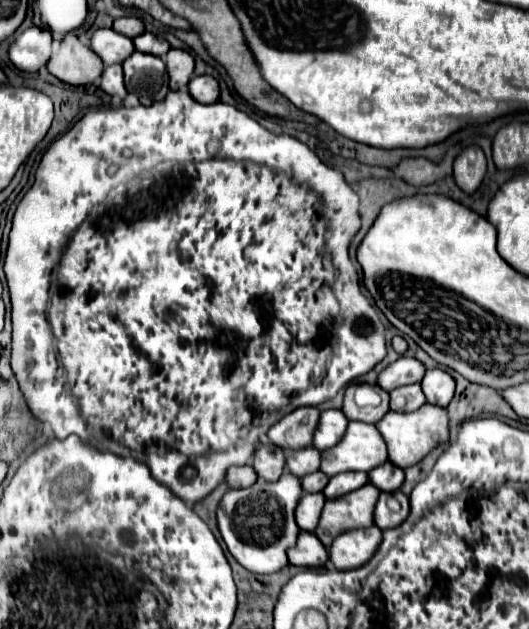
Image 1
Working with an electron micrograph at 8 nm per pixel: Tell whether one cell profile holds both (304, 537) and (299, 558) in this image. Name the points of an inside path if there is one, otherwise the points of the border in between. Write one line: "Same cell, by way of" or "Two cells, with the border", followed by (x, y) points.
Same cell, by way of (311, 554)

